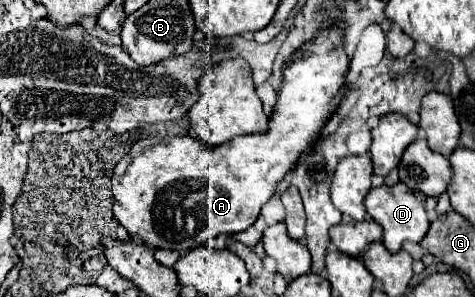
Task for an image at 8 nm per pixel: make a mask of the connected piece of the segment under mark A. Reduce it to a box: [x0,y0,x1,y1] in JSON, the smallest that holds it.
[113,23,349,253]

